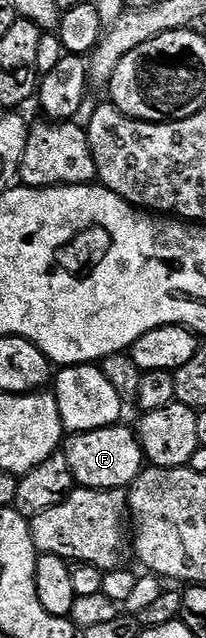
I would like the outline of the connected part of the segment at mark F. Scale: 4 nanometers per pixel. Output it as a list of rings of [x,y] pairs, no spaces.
[[[121,423],[109,425],[104,429],[88,430],[68,438],[63,452],[67,463],[73,472],[74,482],[82,489],[120,489],[128,490],[136,481],[143,468],[143,448],[138,434],[129,429],[124,429]]]

